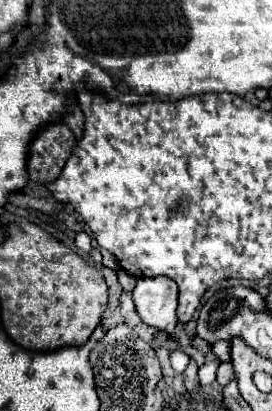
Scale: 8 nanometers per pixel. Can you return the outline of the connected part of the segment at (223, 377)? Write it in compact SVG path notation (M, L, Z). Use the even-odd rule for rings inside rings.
M230 361L220 363L220 367L218 367L218 379L216 379L216 381L224 387L224 385L228 385L232 379L236 379L236 377L234 377L234 369L232 369Z

